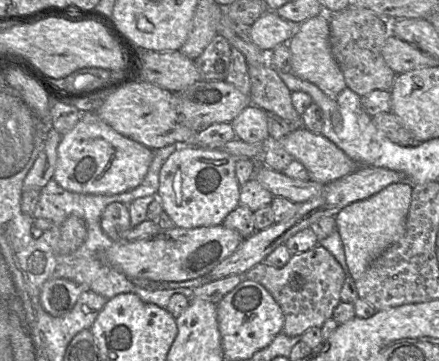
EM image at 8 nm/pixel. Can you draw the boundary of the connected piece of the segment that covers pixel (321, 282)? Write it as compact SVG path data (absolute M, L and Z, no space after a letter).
M316 245L306 252L292 255L282 268L269 266L265 262L256 264L244 278L261 284L280 306L284 316L282 333L301 336L309 328L321 328L332 317L335 307L341 302L340 291L345 274L333 255Z

